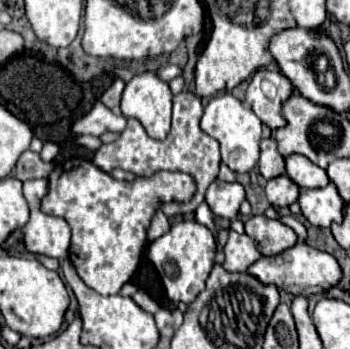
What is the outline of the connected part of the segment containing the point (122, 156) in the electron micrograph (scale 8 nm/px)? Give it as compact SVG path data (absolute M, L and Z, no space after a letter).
M183 90L173 98L173 124L171 124L171 132L167 134L165 140L153 140L151 136L145 134L145 128L141 126L139 120L129 120L127 128L121 132L119 140L115 140L111 144L103 144L95 152L95 166L99 166L105 172L111 172L113 168L121 168L121 170L133 172L135 176L153 176L153 174L163 172L163 170L167 170L167 172L185 172L197 184L195 196L189 202L161 204L161 210L167 216L193 212L195 206L199 206L199 202L205 200L205 190L217 178L219 164L221 164L221 160L219 160L219 142L199 128L201 114L203 114L201 98L195 96L193 92Z

